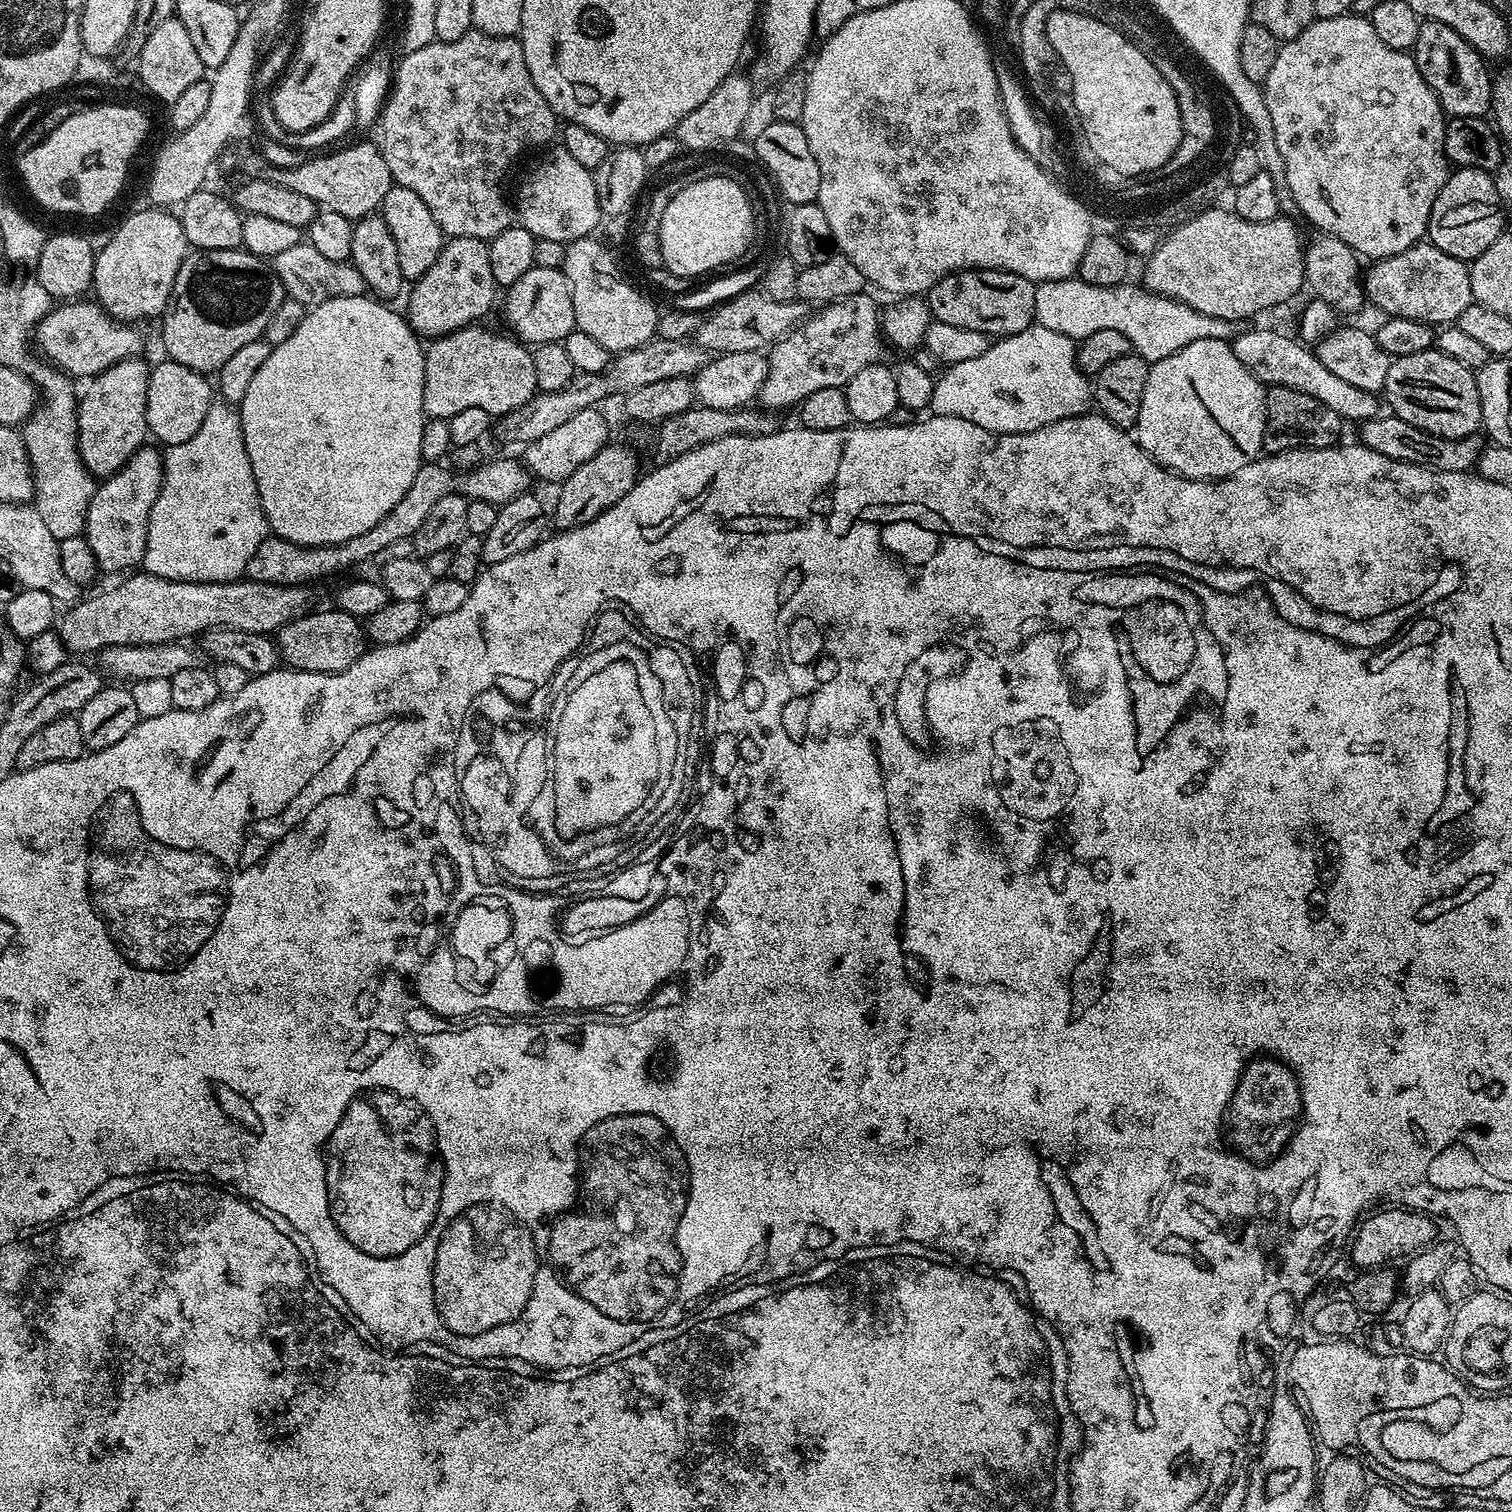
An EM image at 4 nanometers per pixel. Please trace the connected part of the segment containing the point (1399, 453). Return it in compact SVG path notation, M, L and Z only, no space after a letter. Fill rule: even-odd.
M1377 414L1373 420L1363 421L1359 425L1358 440L1370 450L1378 450L1378 454L1386 454L1386 458L1432 468L1436 472L1472 472L1480 457L1484 455L1486 440L1483 435L1477 434L1457 440L1438 438L1426 430L1418 430L1418 426L1410 426L1410 422L1402 422L1402 418L1391 414L1383 416Z

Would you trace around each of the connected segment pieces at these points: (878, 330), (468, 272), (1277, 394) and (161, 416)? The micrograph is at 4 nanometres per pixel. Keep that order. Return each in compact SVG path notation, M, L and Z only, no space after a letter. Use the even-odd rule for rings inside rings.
M863 292L858 295L847 296L844 300L832 301L823 305L804 321L796 325L788 335L772 345L768 352L768 372L760 388L759 403L769 411L779 412L782 408L797 407L801 401L817 390L841 388L854 378L859 370L877 363L883 359L882 322L879 307L871 293Z
M451 237L438 254L434 266L419 276L411 288L407 293L406 319L413 332L421 338L444 336L483 321L480 319L498 300L498 286L494 274L490 274L487 243L478 238Z
M1286 386L1269 387L1264 394L1264 446L1263 451L1286 452L1290 448L1331 448L1337 443L1336 435L1340 432L1342 421L1330 406L1318 402L1318 398L1310 398L1310 394L1302 394L1290 390Z
M167 358L161 360L161 364L153 363L148 373L146 386L148 431L153 437L157 436L161 440L159 443L164 446L190 442L190 438L198 434L198 426L202 426L202 421L206 418L206 410L210 410L214 402L213 381L203 372L190 370L190 366L182 366Z

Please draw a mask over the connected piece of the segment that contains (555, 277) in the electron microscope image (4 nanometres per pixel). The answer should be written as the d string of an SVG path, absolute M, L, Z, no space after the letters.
M533 266L518 278L503 293L504 320L509 324L511 335L525 346L537 346L544 343L561 343L577 331L574 318L574 302L570 286L560 268L537 268Z

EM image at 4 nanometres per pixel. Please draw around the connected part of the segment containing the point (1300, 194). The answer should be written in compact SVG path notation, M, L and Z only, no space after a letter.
M1355 14L1313 20L1298 38L1283 41L1277 50L1277 58L1270 74L1262 83L1266 106L1270 110L1270 122L1274 122L1274 138L1278 142L1278 150L1282 154L1284 163L1284 180L1292 195L1293 205L1316 227L1321 233L1337 236L1338 239L1350 246L1357 257L1369 256L1369 261L1385 260L1388 256L1402 254L1410 246L1421 243L1428 230L1430 210L1434 206L1434 198L1438 198L1438 190L1448 181L1450 165L1448 156L1444 153L1444 125L1446 117L1440 99L1436 92L1428 85L1426 78L1416 65L1415 55L1403 48L1391 48L1378 38L1371 19Z

